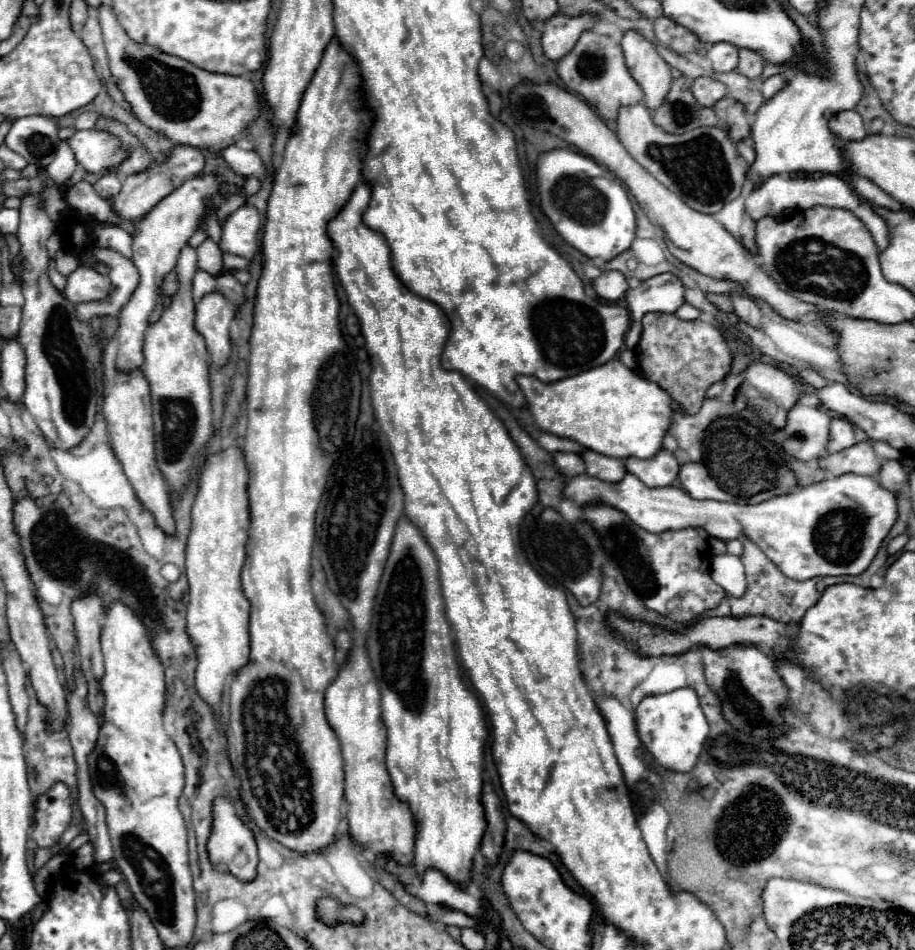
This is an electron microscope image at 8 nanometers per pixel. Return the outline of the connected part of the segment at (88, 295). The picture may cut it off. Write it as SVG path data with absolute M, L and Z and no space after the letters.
M79 265L67 277L67 285L63 289L63 297L77 305L77 303L87 303L87 301L107 299L109 289L111 289L111 283L109 283L107 275L97 273L93 267Z

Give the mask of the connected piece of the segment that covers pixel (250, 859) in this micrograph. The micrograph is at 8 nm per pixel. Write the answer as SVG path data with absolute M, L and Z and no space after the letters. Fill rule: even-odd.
M217 797L213 801L213 825L211 825L211 835L207 839L207 853L209 853L209 861L211 865L227 865L225 869L249 883L255 879L257 875L257 863L259 863L259 857L257 857L257 845L255 845L255 837L253 837L253 831L241 821L241 817L237 815L237 809L235 809L235 803L231 801L231 797ZM237 855L245 855L245 861L241 863L235 863L235 857Z

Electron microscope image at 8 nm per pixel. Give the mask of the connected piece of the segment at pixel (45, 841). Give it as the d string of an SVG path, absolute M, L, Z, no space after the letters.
M55 783L45 791L35 809L35 825L31 839L39 847L53 847L71 823L71 795L65 783Z

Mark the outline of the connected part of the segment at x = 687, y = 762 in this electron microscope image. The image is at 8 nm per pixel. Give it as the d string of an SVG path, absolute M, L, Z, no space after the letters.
M675 689L671 693L645 697L635 707L635 719L639 737L647 751L653 755L657 767L683 773L695 767L703 743L709 735L709 725L693 689Z

